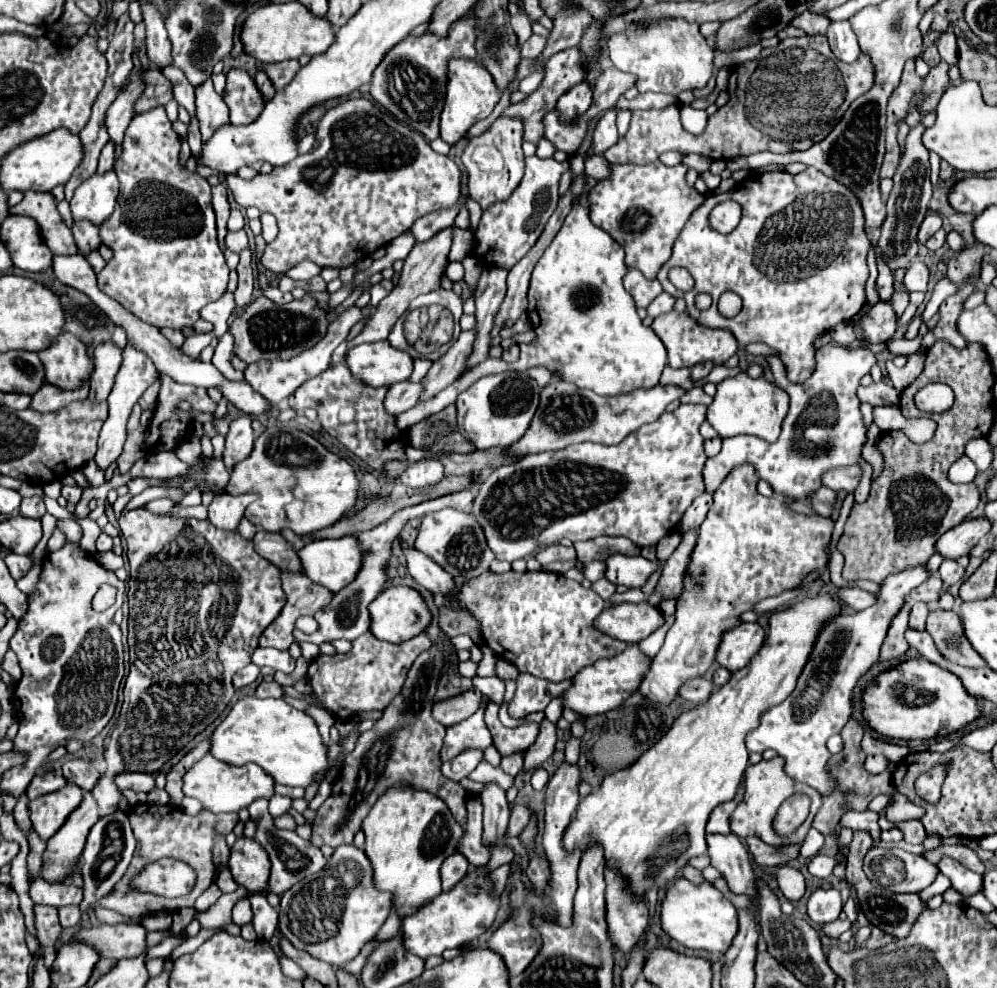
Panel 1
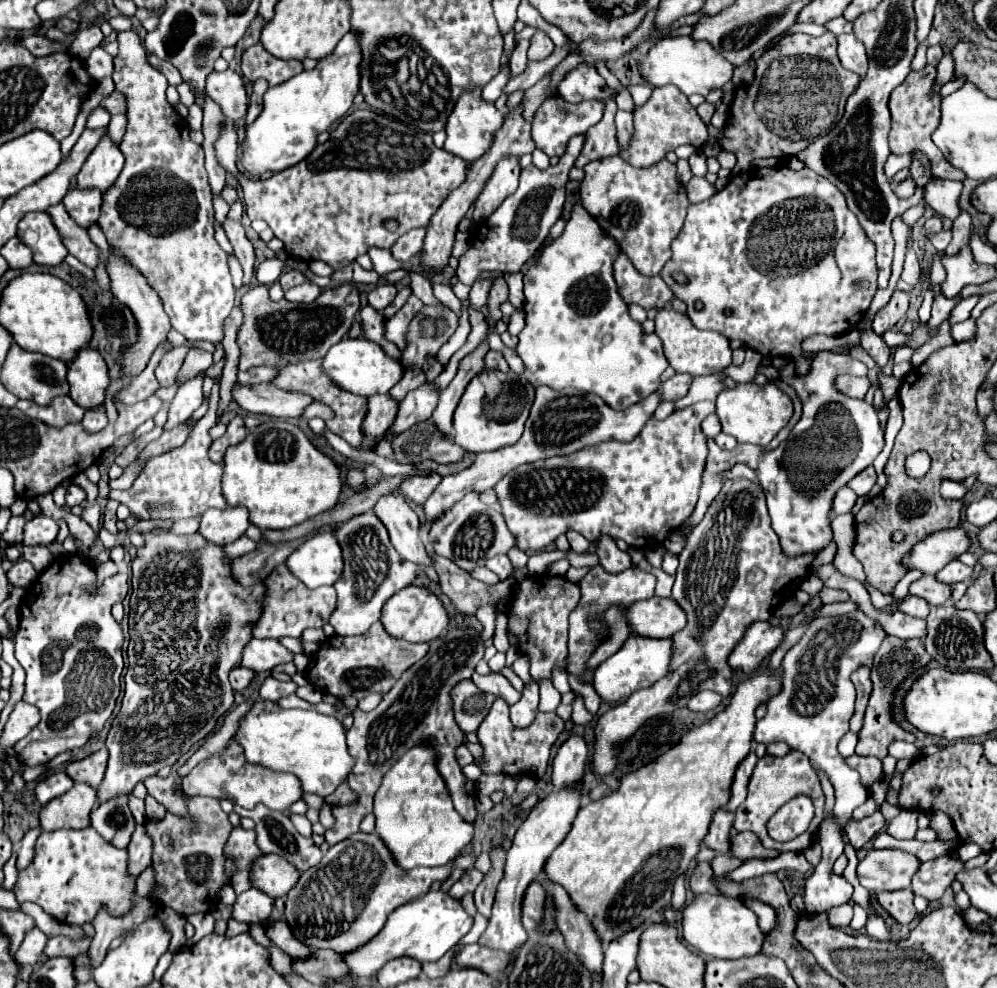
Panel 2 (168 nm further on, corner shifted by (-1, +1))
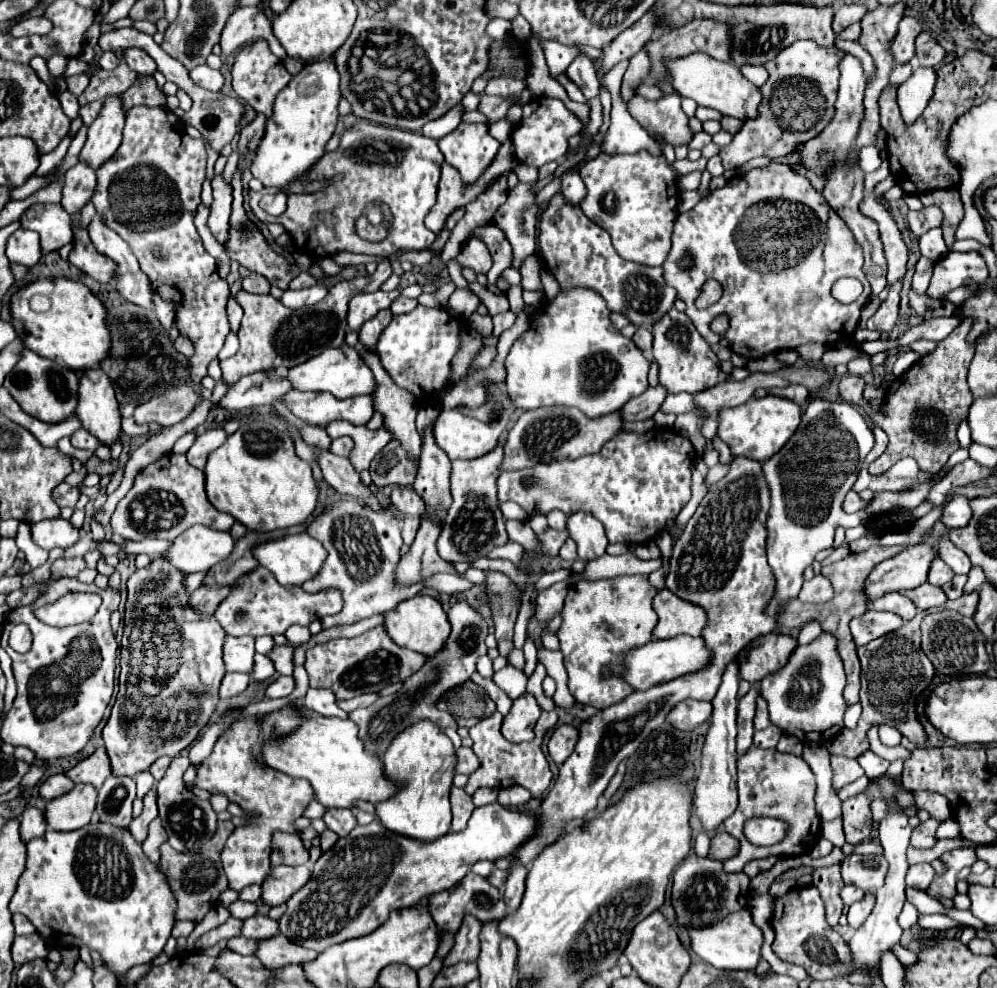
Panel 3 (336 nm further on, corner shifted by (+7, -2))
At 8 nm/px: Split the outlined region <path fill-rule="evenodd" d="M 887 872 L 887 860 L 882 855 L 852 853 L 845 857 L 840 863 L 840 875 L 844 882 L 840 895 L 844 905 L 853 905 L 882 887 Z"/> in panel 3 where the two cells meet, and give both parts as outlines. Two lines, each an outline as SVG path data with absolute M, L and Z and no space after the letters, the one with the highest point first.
M852 853L840 863L840 875L844 884L863 889L870 894L885 884L887 872L887 860L882 855Z
M844 884L842 888L840 888L840 895L844 901L844 905L850 906L855 902L859 902L869 896L868 891L864 891L863 889L858 889L855 886Z

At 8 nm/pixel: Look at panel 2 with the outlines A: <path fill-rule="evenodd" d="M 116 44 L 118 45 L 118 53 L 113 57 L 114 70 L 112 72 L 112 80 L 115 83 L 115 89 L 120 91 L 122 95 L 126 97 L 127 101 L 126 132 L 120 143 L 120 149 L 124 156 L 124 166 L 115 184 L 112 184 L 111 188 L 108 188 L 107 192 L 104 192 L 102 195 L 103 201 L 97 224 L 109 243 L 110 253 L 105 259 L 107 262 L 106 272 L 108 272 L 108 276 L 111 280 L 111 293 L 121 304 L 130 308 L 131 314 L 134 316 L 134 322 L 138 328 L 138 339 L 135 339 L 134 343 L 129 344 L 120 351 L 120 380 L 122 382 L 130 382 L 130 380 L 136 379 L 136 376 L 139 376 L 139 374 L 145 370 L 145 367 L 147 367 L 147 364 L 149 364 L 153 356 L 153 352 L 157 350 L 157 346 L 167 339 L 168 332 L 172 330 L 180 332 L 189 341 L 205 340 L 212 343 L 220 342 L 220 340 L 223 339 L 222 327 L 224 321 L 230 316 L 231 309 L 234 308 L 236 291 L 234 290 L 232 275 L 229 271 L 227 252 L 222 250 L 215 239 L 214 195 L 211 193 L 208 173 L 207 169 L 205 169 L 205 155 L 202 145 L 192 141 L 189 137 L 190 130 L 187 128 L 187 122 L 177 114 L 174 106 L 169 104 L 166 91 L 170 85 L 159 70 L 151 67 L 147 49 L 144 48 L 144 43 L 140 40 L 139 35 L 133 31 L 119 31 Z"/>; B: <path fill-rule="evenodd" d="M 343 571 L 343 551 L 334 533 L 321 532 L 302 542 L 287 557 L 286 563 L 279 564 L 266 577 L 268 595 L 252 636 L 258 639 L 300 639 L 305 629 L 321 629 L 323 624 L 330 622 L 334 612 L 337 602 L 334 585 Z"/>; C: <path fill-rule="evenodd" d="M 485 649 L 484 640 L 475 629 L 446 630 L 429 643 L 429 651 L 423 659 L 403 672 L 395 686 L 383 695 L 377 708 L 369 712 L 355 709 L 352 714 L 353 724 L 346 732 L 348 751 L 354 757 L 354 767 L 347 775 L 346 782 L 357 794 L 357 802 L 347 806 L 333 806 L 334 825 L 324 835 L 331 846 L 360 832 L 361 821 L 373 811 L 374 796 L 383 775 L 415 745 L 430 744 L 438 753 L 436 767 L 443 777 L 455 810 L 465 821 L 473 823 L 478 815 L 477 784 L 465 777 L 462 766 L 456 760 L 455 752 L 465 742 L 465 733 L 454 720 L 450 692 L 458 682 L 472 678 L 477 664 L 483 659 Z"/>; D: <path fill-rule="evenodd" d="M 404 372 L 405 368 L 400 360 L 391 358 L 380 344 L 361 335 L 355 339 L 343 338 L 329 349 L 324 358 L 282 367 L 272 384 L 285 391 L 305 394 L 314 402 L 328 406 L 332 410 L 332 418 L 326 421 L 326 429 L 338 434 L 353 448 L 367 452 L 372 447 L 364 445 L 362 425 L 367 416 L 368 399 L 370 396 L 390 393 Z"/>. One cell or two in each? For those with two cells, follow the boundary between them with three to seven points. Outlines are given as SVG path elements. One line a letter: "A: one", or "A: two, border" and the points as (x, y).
A: two, border (110, 253), (121, 256), (144, 278), (158, 295), (162, 308), (169, 318), (173, 329)
B: two, border (286, 562), (288, 569), (304, 585), (312, 588), (326, 584), (333, 585)
C: one
D: two, border (324, 358), (320, 366), (333, 382), (344, 390), (358, 395), (365, 395), (368, 398)

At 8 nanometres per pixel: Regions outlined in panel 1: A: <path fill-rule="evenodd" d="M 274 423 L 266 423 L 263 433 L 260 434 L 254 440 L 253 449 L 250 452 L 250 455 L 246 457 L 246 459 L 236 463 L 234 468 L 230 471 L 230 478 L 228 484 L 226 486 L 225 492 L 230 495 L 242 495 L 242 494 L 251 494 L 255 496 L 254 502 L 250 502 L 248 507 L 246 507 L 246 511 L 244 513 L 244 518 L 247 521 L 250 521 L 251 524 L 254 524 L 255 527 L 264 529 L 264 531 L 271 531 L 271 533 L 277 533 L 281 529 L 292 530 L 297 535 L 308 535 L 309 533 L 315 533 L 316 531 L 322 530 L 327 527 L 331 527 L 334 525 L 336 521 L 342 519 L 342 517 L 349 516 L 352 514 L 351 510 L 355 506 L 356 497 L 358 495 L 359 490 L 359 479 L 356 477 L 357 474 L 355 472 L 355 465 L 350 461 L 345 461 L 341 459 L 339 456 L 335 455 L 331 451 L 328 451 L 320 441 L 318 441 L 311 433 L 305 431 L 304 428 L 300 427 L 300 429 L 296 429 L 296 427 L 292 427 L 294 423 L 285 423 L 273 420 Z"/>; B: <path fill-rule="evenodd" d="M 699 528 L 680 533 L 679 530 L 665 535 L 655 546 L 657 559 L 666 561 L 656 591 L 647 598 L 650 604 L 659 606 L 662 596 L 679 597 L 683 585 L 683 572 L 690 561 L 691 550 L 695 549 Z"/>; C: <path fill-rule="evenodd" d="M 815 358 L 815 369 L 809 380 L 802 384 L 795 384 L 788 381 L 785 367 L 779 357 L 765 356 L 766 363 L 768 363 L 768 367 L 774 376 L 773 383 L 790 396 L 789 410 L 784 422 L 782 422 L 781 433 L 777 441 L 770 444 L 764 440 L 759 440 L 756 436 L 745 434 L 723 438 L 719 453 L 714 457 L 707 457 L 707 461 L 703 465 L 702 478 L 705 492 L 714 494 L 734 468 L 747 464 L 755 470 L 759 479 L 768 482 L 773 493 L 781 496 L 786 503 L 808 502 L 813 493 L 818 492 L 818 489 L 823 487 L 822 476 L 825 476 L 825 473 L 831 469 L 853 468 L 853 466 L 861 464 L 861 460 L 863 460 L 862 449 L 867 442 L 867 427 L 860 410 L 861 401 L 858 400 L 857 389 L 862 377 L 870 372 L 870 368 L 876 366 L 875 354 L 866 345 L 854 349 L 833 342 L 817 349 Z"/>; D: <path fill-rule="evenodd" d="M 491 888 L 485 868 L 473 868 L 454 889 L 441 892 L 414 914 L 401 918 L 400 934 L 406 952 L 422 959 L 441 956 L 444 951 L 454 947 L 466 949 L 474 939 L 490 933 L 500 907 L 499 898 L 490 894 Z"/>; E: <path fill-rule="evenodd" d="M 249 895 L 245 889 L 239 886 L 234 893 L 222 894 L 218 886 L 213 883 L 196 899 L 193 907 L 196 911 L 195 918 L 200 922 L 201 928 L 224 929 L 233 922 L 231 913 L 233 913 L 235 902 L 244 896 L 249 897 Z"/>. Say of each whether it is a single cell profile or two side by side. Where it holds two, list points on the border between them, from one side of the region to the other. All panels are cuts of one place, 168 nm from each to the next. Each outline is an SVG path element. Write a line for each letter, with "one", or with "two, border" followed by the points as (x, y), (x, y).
A: one
B: two, border (682, 533), (679, 543), (667, 560)
C: one
D: one
E: two, border (222, 894), (204, 910), (196, 912)

